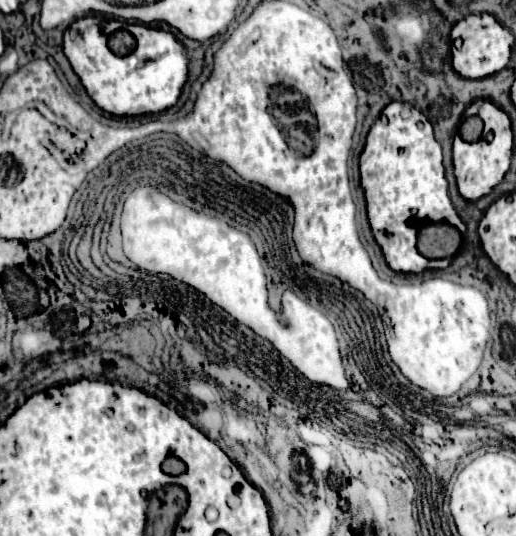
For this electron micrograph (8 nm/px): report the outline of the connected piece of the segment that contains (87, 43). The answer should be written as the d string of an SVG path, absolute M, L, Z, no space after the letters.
M85 16L65 30L63 52L75 74L81 78L81 84L95 104L115 116L139 116L169 110L179 100L189 76L189 58L185 56L185 48L171 32L141 24L133 26L133 36L137 38L133 56L115 56L107 46L113 32L127 28L127 22L123 20Z

